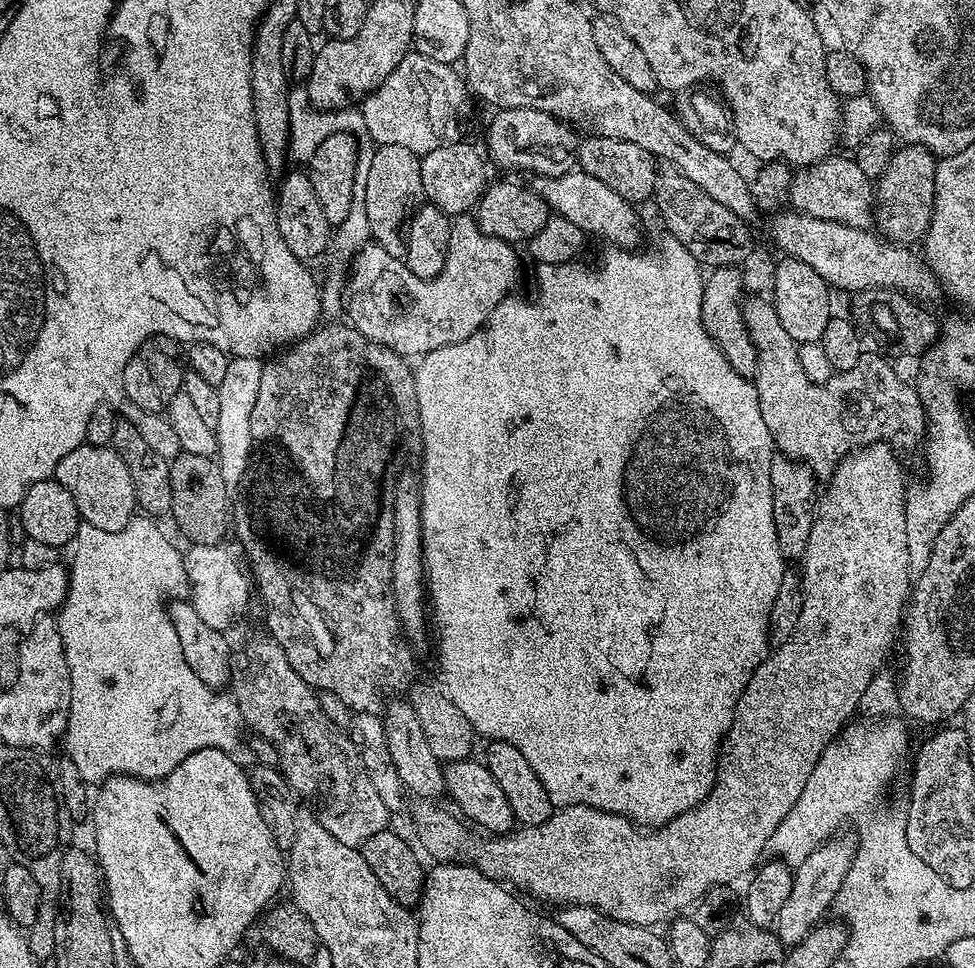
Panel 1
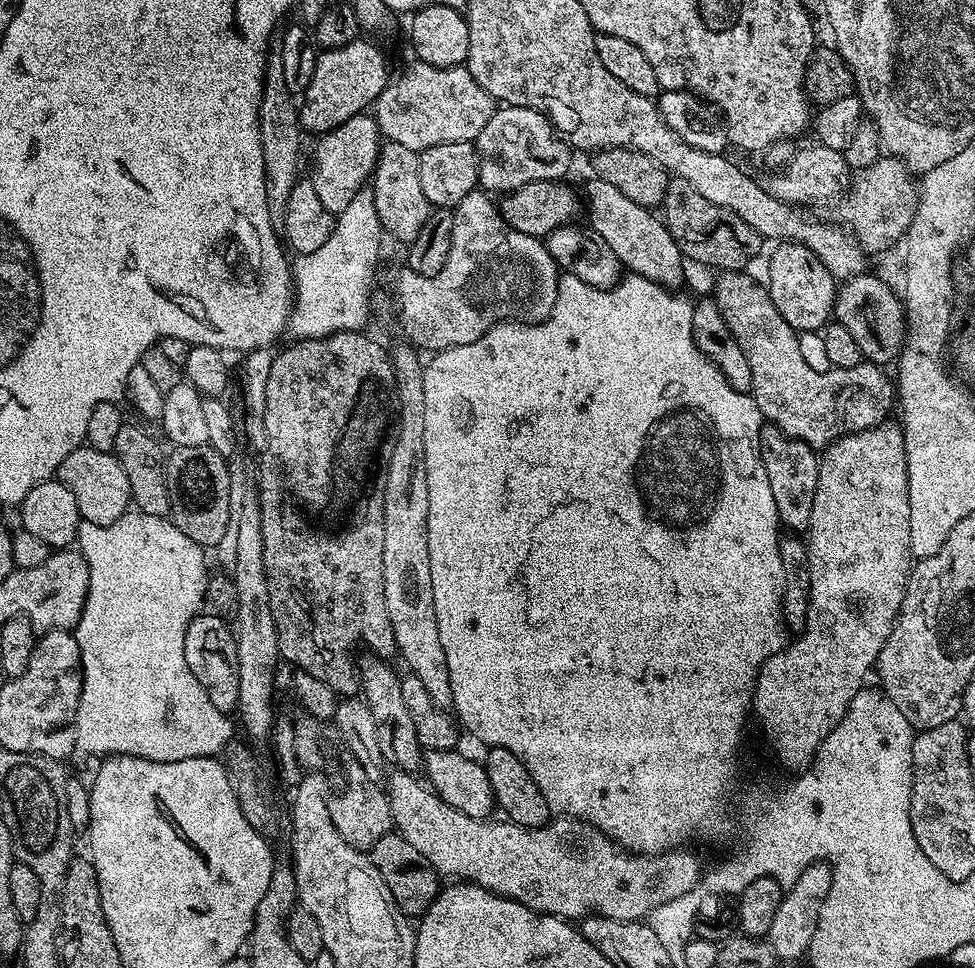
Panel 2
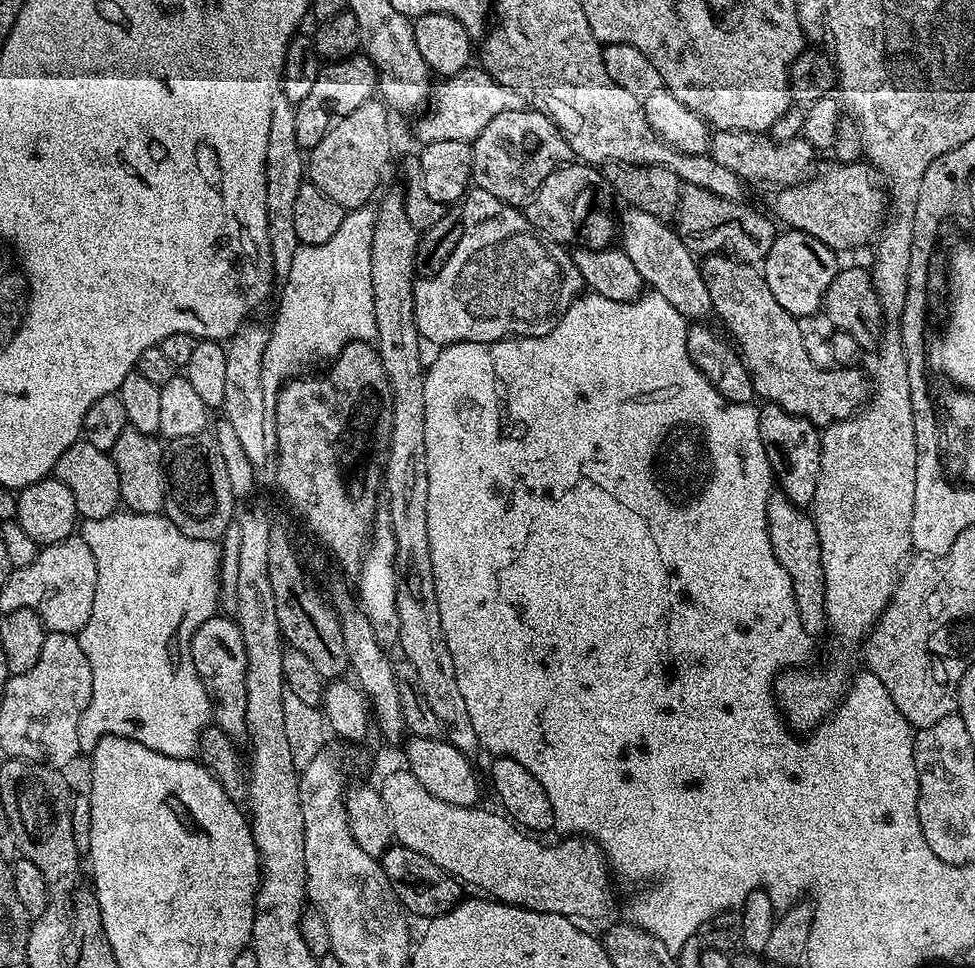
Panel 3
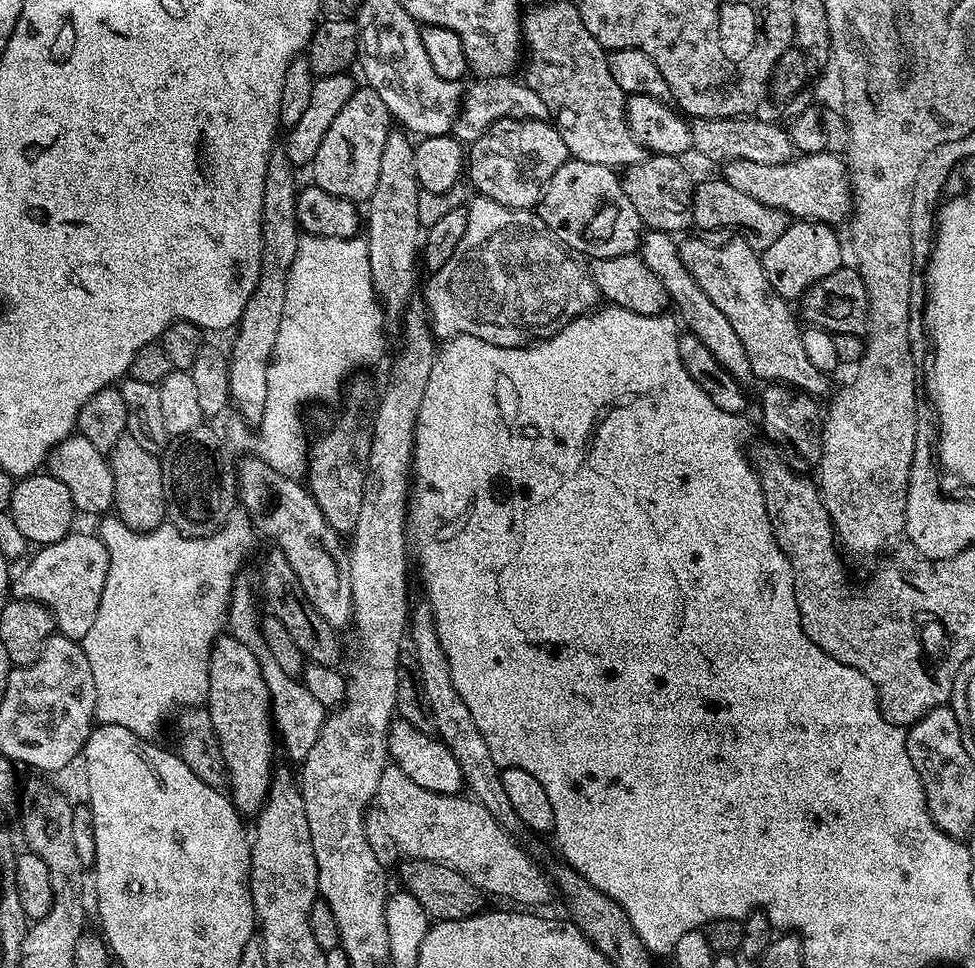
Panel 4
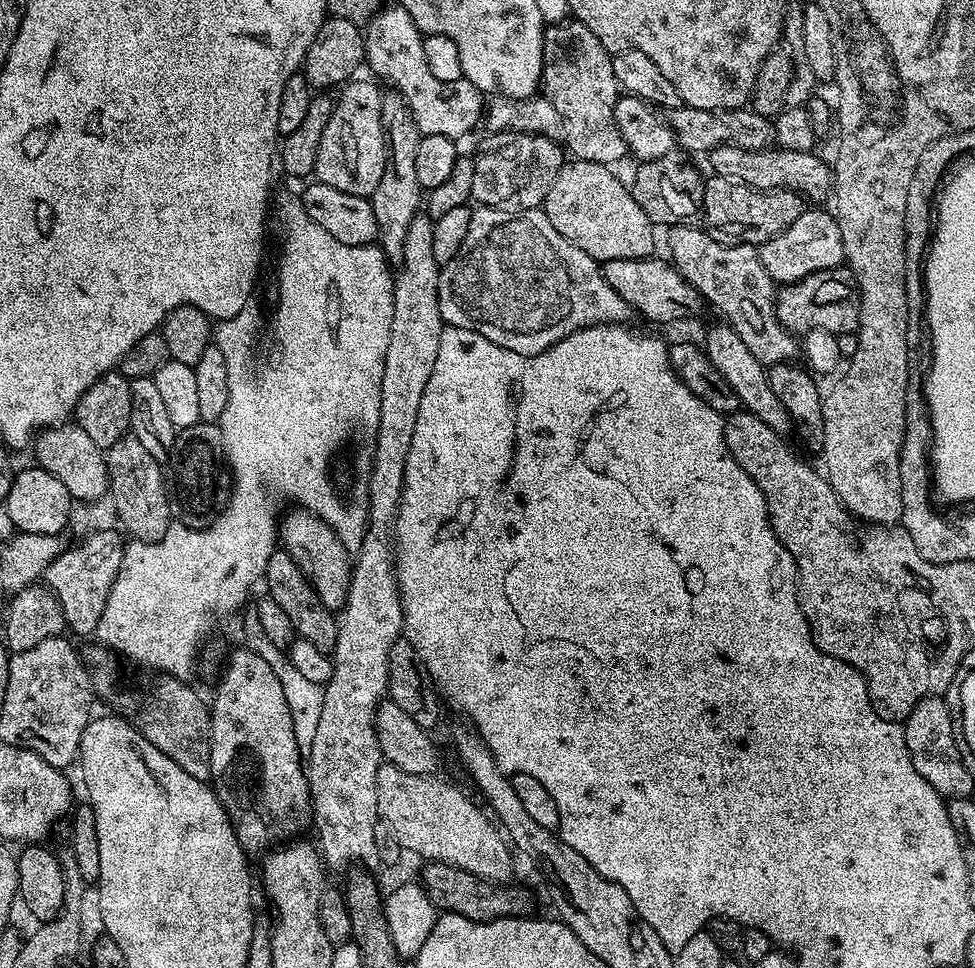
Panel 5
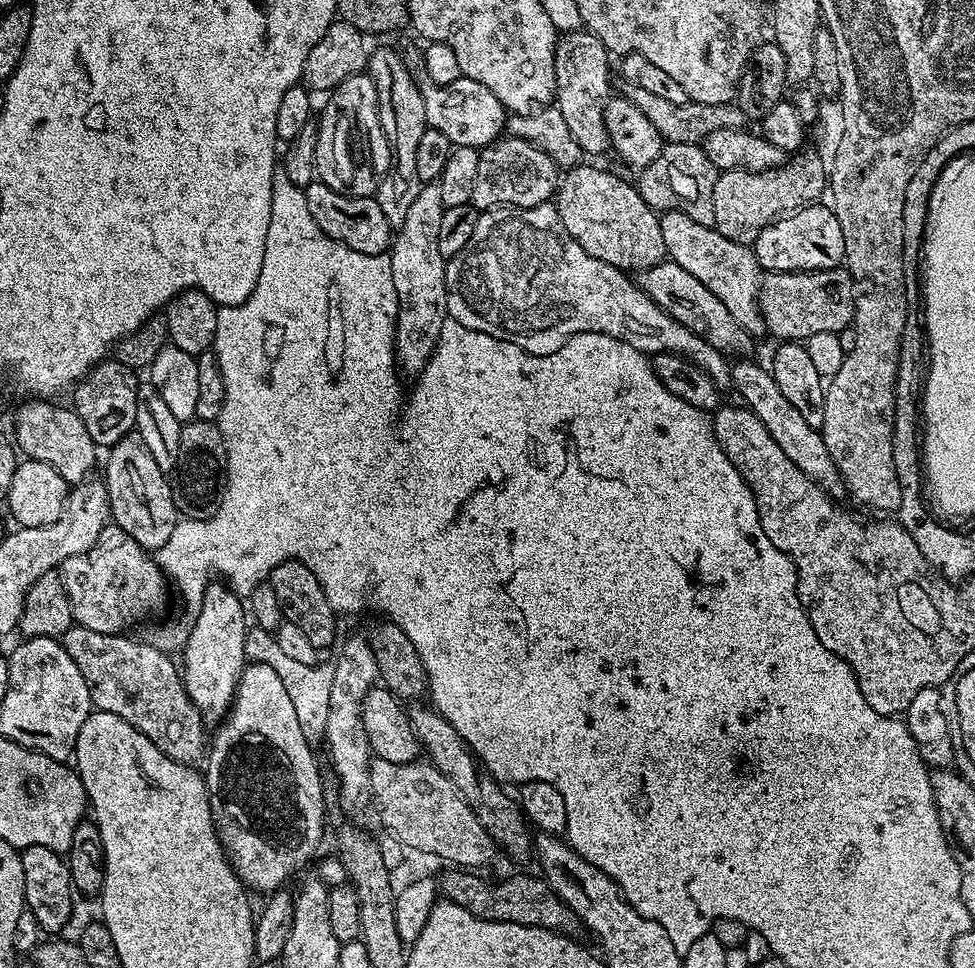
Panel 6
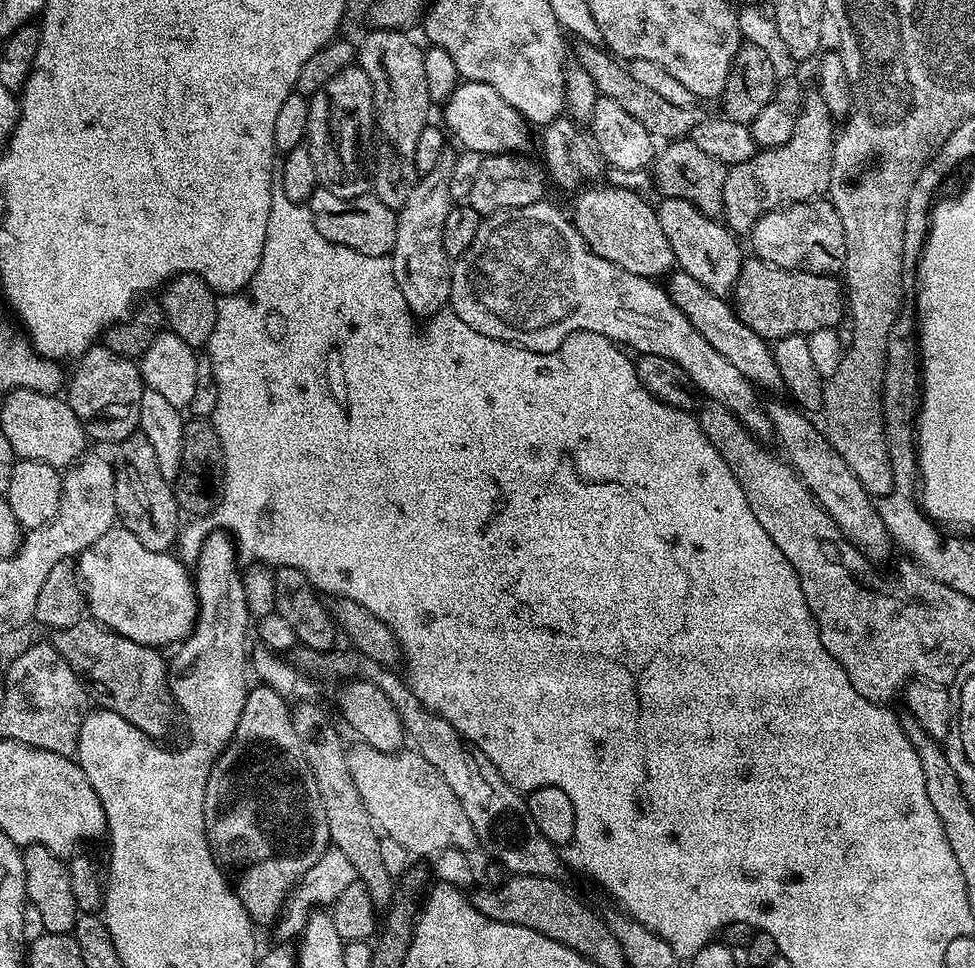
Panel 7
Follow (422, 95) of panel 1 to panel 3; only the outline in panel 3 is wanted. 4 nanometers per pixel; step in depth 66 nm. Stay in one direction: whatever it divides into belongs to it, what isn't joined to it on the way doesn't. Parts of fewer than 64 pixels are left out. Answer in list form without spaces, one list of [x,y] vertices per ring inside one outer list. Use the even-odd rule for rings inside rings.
[[[469,66],[458,75],[441,79],[435,85],[430,97],[430,107],[419,117],[421,120],[416,124],[416,136],[421,145],[451,140],[471,142],[478,138],[478,134],[482,134],[482,130],[486,130],[491,120],[498,118],[498,114],[506,114],[522,107],[525,107],[525,102],[518,94],[514,94],[514,90],[502,86],[483,68]]]

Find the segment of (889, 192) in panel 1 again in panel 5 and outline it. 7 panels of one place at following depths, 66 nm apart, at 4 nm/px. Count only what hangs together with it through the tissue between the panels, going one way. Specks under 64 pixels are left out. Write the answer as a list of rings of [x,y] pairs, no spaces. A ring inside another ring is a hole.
[[[719,145],[707,153],[706,160],[712,163],[711,171],[727,180],[735,180],[738,184],[749,184],[751,188],[762,192],[773,190],[795,190],[801,197],[812,202],[824,202],[829,199],[834,188],[834,172],[824,160],[816,157],[815,151],[795,152],[779,146],[764,149],[740,149],[738,145]]]

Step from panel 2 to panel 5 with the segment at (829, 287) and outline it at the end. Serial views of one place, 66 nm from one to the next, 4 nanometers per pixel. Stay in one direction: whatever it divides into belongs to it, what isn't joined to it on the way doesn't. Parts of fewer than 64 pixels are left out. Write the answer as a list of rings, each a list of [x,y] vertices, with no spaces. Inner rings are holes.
[[[809,207],[798,218],[794,218],[786,230],[759,245],[762,266],[766,266],[766,274],[770,274],[777,285],[793,284],[810,274],[838,268],[845,263],[842,230],[838,230],[838,222],[831,211],[823,212],[820,208],[823,207]]]

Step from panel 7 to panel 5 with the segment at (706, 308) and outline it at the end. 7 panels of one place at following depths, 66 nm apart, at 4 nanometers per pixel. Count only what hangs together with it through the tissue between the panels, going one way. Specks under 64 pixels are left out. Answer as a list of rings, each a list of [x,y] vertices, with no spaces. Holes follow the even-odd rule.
[[[618,258],[617,260],[603,261],[604,280],[618,290],[618,294],[633,309],[636,308],[648,320],[653,320],[656,324],[668,324],[671,320],[684,320],[687,316],[692,316],[702,305],[700,291],[686,278],[667,259],[656,260],[627,260]]]

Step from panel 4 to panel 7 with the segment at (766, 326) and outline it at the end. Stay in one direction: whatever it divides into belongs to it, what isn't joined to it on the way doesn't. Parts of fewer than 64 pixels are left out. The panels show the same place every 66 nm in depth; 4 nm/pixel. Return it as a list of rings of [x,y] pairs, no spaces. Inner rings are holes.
[[[664,196],[661,201],[661,204],[655,205],[658,226],[662,226],[662,234],[666,234],[666,242],[670,242],[670,250],[674,254],[679,271],[690,274],[690,278],[698,278],[698,282],[702,282],[702,286],[706,286],[706,290],[710,290],[715,296],[727,297],[735,289],[740,268],[746,259],[745,253],[740,253],[740,244],[736,241],[739,239],[719,219],[702,214],[698,206],[682,198]]]

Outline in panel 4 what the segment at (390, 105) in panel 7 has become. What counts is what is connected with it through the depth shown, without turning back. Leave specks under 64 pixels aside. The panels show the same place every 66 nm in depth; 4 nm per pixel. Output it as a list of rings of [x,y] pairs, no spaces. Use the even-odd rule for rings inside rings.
[[[389,131],[388,141],[382,150],[382,170],[378,170],[378,186],[374,186],[374,194],[366,202],[366,208],[368,208],[366,239],[372,289],[376,291],[376,296],[380,299],[380,307],[389,317],[399,317],[413,299],[412,291],[416,288],[416,264],[418,268],[418,255],[422,250],[422,225],[418,218],[418,198],[422,189],[414,174],[414,144],[407,138],[409,139],[403,131]]]

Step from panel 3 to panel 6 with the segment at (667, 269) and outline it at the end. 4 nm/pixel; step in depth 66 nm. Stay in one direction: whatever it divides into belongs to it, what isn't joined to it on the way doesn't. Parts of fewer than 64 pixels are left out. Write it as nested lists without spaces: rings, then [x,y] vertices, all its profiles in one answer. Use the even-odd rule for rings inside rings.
[[[752,358],[737,359],[730,368],[730,384],[733,389],[736,387],[737,394],[744,399],[741,400],[743,407],[753,412],[758,422],[762,422],[762,426],[770,430],[770,438],[778,442],[778,447],[786,453],[786,458],[790,458],[790,462],[794,462],[794,466],[798,466],[802,474],[806,474],[833,498],[845,495],[844,482],[830,458],[830,450],[826,450],[820,429],[806,423],[801,412],[784,397],[782,390],[778,390],[778,382],[774,382],[771,371],[765,365],[763,368],[762,365],[755,364]]]

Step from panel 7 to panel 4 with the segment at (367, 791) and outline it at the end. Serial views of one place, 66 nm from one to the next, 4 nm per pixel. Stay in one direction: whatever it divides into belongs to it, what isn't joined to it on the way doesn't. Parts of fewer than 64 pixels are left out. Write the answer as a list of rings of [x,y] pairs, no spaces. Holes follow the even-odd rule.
[[[389,766],[378,782],[375,803],[390,821],[394,842],[398,842],[405,857],[450,866],[450,870],[458,870],[458,874],[474,882],[489,897],[501,896],[504,900],[513,900],[516,906],[544,904],[552,892],[554,896],[553,881],[549,877],[547,880],[528,857],[527,850],[516,844],[517,837],[509,834],[486,806],[467,795],[447,796],[426,790],[402,769]]]

